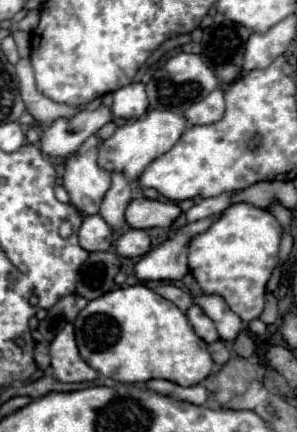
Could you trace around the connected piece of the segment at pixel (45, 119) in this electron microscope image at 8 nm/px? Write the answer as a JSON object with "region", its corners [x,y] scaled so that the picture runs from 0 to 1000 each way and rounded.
{"region":[[[67,137],[54,164],[67,178],[67,215],[74,215],[74,234],[88,238],[88,257],[114,271],[121,285],[135,285],[141,299],[155,299],[202,271],[229,271],[229,262],[249,257],[236,243],[168,234],[162,225],[141,225],[141,215],[128,215],[114,197],[114,164],[101,137]]]}

